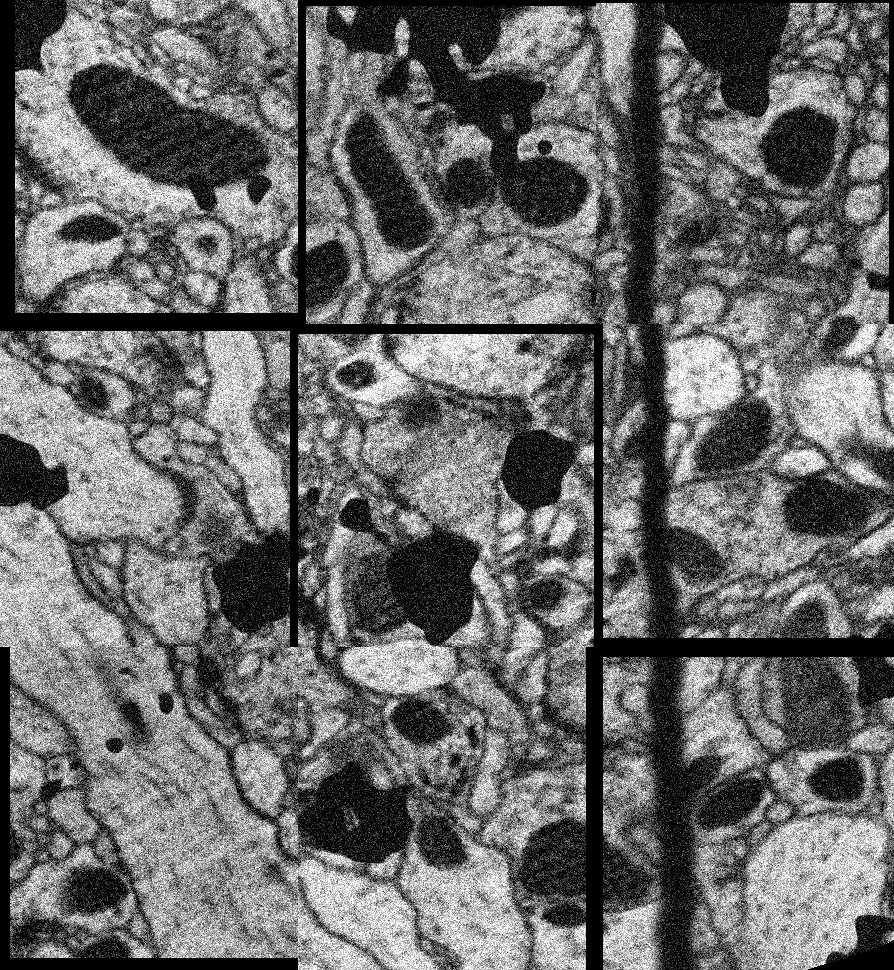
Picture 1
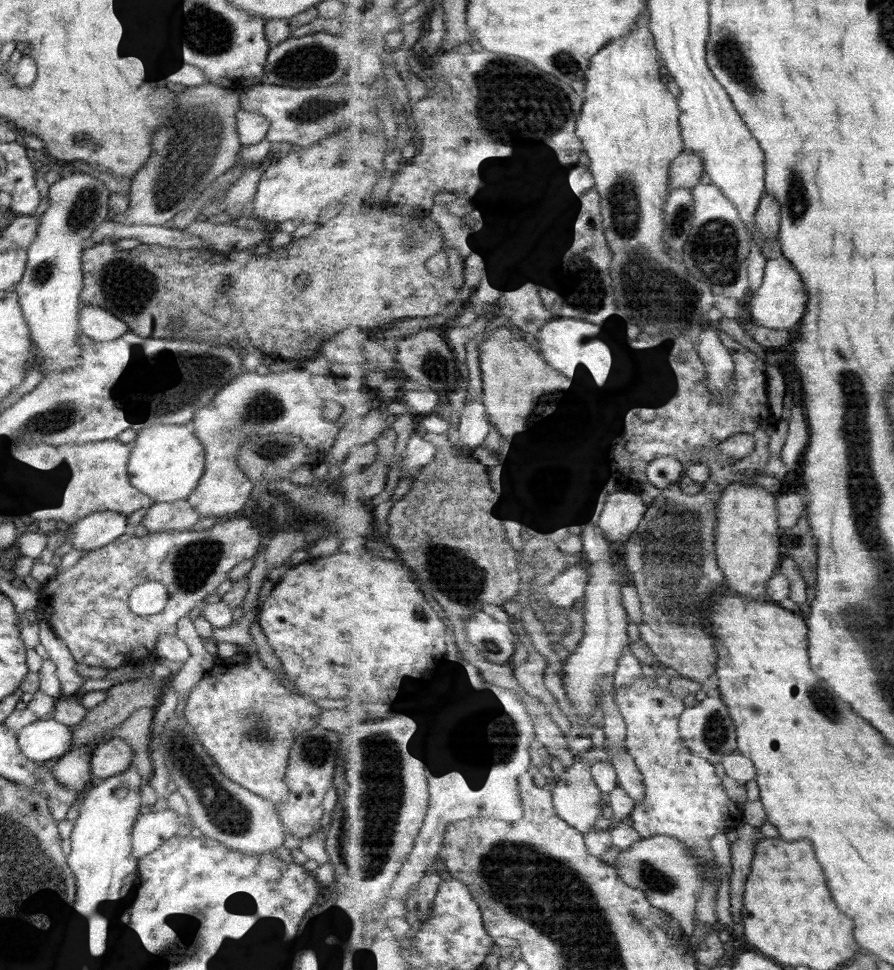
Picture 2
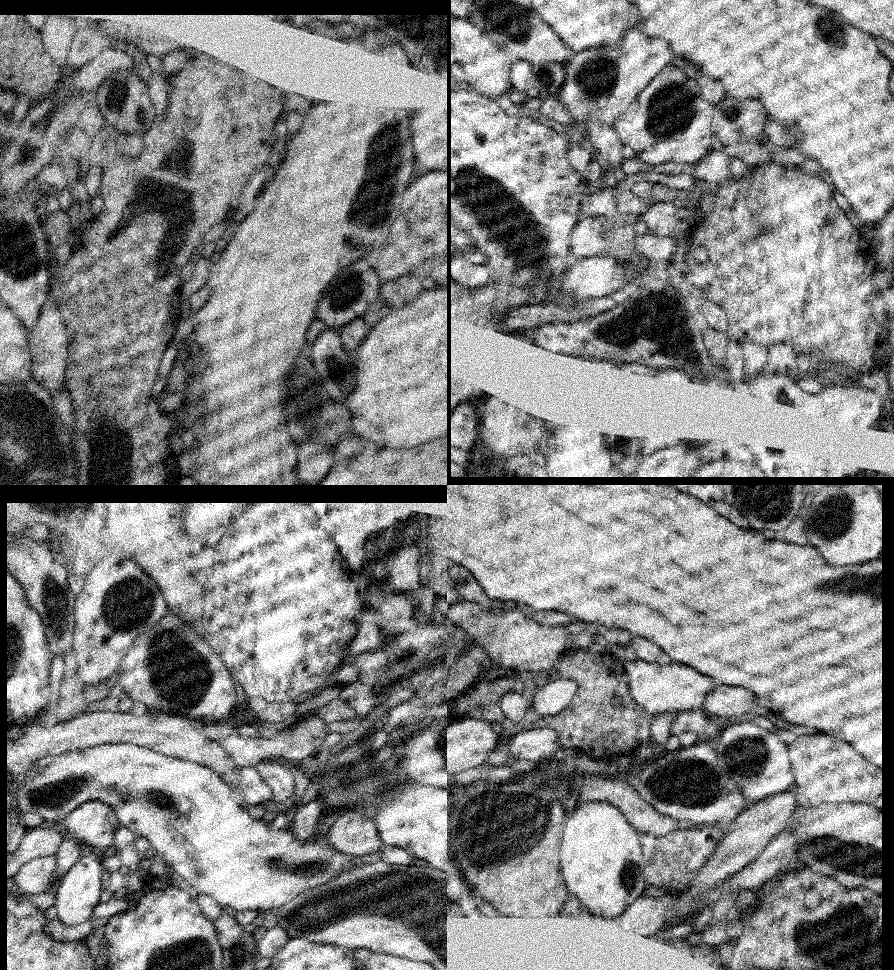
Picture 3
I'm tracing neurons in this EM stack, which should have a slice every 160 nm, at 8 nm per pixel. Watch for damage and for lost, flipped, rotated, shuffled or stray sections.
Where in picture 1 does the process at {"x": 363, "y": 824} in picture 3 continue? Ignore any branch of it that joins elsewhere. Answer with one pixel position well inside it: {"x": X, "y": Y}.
{"x": 700, "y": 308}

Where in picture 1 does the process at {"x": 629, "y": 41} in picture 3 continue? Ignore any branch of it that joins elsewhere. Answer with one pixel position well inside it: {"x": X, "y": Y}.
{"x": 64, "y": 242}

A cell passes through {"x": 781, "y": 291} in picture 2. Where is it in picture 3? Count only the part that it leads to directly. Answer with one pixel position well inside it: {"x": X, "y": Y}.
{"x": 673, "y": 686}

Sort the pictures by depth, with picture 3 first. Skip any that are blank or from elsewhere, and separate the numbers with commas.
3, 1, 2

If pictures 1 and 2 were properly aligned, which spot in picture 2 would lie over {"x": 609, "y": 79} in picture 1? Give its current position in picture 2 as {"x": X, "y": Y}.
{"x": 143, "y": 788}

